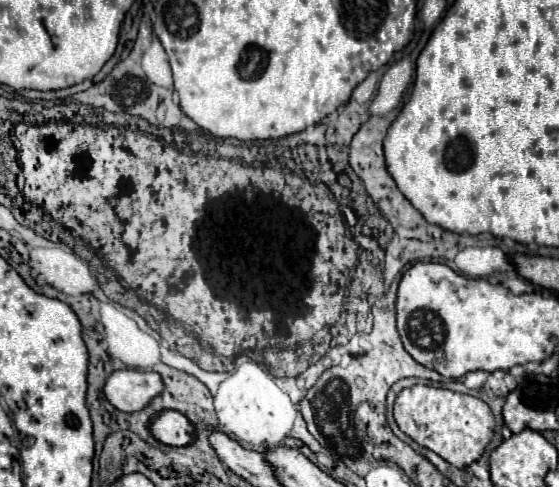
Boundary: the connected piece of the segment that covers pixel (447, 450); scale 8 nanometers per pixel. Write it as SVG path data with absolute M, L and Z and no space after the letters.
M434 386L404 388L394 402L394 418L398 428L414 442L460 470L476 462L494 436L494 416L484 400Z

